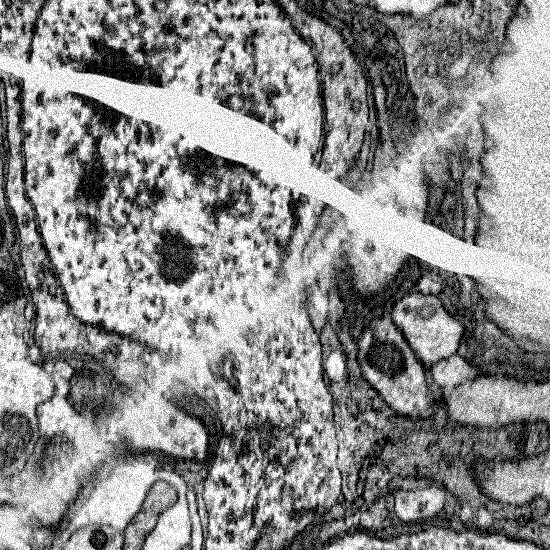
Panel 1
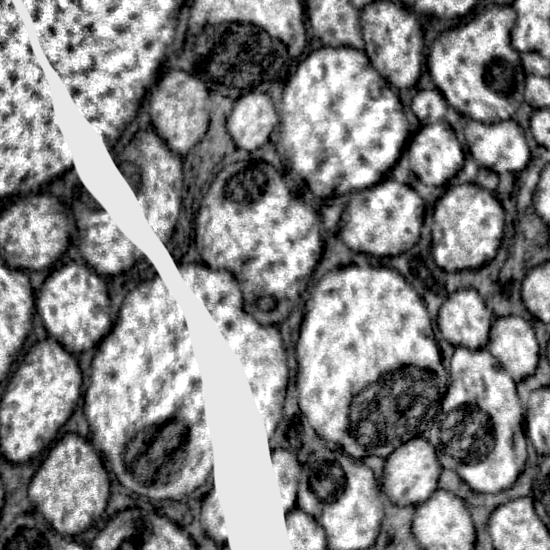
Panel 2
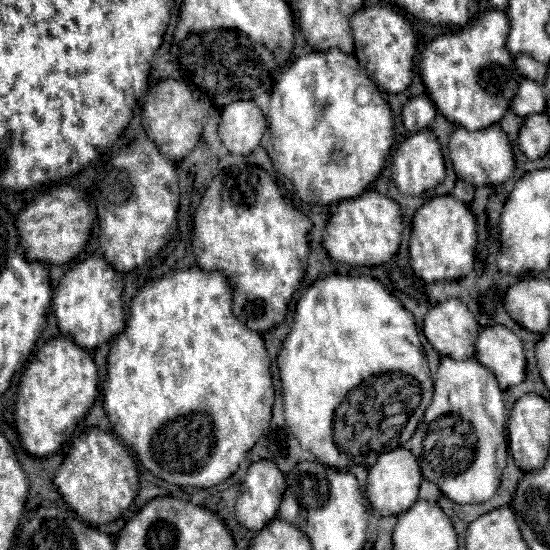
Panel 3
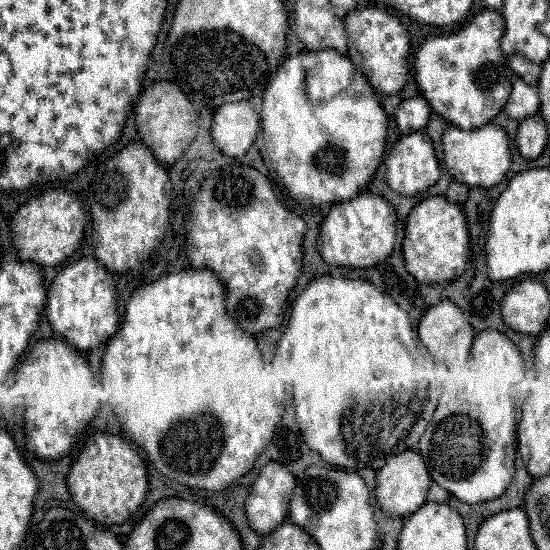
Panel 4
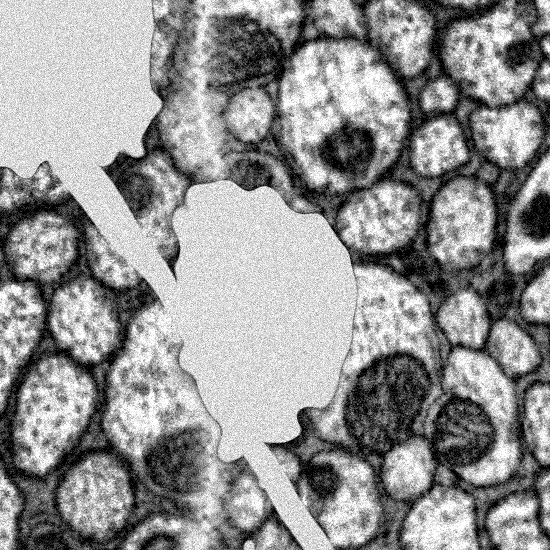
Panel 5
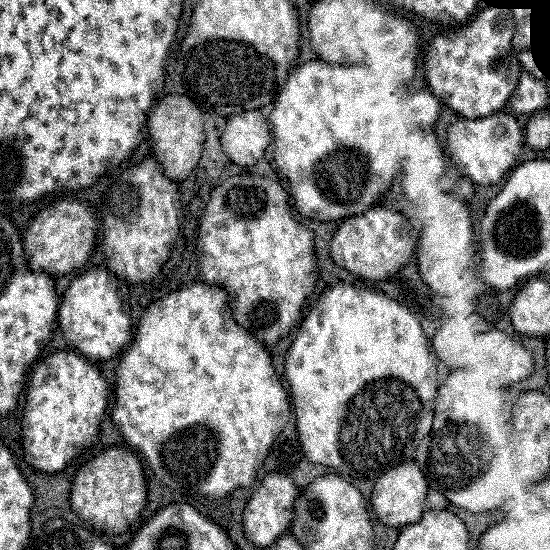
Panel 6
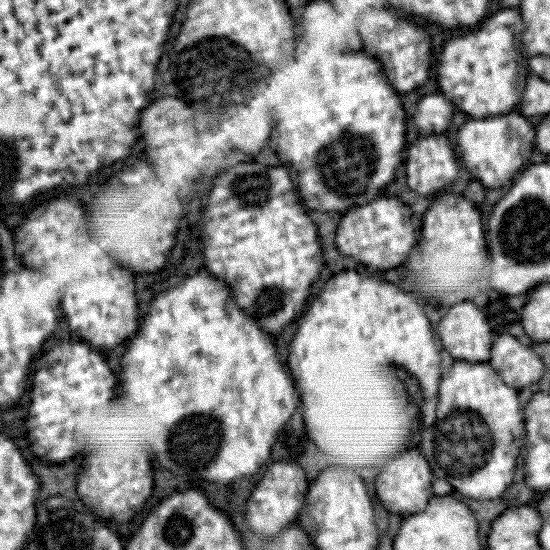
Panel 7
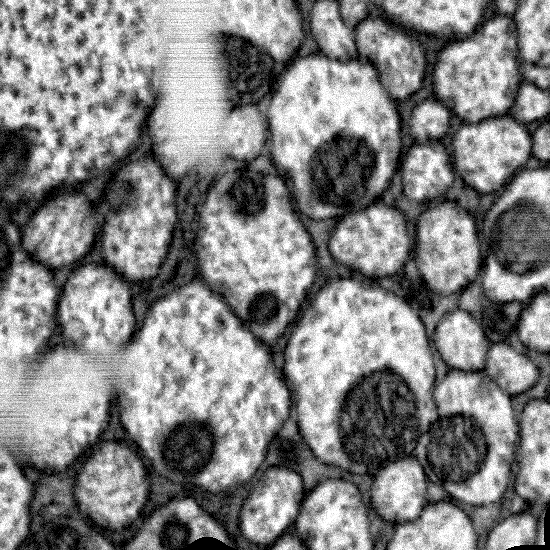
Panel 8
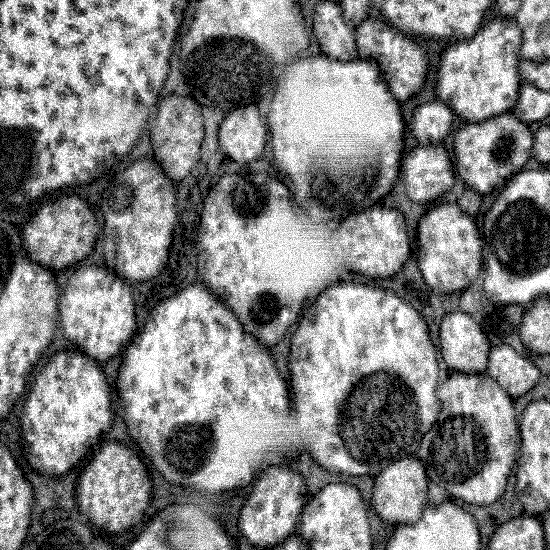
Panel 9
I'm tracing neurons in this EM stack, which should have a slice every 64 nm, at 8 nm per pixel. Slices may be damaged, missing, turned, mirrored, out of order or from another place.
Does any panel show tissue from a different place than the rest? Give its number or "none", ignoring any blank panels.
1

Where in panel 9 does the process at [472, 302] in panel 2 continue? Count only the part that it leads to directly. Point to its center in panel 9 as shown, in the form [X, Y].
[465, 348]

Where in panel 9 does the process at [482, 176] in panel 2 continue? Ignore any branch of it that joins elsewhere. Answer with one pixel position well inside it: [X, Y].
[470, 204]

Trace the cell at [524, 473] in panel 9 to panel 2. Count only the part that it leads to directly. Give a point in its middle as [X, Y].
[548, 417]

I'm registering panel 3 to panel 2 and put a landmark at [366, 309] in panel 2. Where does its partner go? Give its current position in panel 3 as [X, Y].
[347, 317]

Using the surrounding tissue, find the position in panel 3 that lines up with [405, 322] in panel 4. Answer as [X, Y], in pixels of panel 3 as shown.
[413, 322]

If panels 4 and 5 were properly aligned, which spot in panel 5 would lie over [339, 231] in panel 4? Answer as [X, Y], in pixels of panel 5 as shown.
[357, 215]

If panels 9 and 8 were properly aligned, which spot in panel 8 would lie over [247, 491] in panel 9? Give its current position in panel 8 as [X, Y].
[247, 491]

